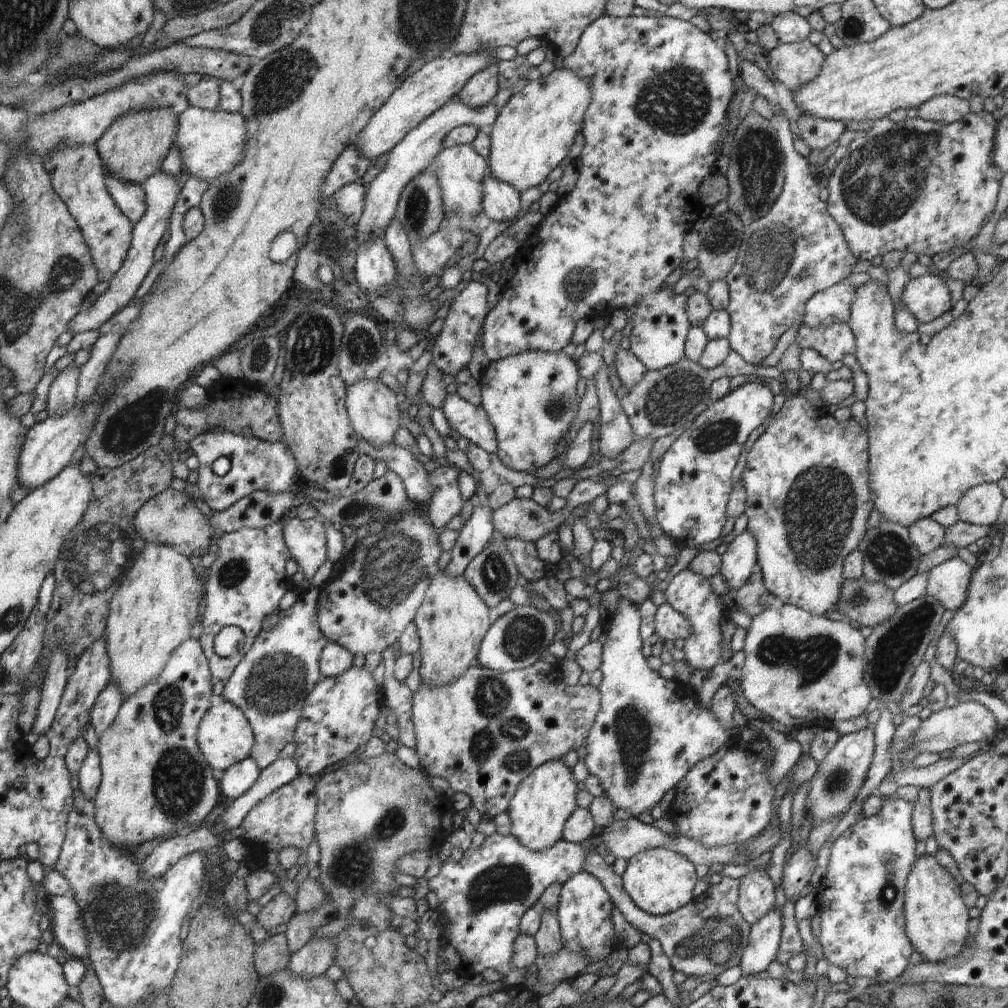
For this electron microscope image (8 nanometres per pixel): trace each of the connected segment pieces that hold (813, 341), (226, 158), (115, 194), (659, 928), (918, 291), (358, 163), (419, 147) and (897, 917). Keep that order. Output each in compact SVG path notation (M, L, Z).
M834 323L825 328L800 324L795 341L802 350L814 348L835 365L855 351L855 338L847 323Z
M188 107L177 116L177 129L173 138L173 146L179 150L182 169L191 177L211 179L227 173L239 163L244 154L246 123L239 112L229 113L216 110L209 111L198 107Z
M108 172L104 173L108 192L122 214L135 225L145 215L146 195L144 189L134 183L119 181Z
M602 851L588 853L583 870L602 883L626 922L660 942L673 972L682 972L687 978L697 978L703 974L714 974L718 977L728 968L739 966L751 931L751 926L744 920L737 907L740 880L722 876L720 883L710 884L704 893L694 897L686 906L667 915L654 916L634 904L624 890L622 877L614 871L613 865L604 861L603 856Z
M937 275L910 279L903 292L902 302L918 322L930 322L953 308L950 289Z
M348 143L333 162L330 172L324 179L321 204L339 188L357 181L370 168L370 165L371 160L365 157L354 143Z
M450 100L440 110L426 118L422 124L411 130L403 138L399 146L388 152L387 165L369 184L363 213L356 227L356 244L362 245L366 243L371 238L371 235L383 238L386 229L389 227L389 222L392 222L392 219L395 218L402 190L411 180L414 180L419 174L433 166L434 158L443 149L443 140L451 130L464 125L474 125L479 130L487 130L495 123L498 115L499 110L492 103L488 103L481 109L472 110L460 101L454 102Z
M881 797L882 806L877 814L862 818L859 822L855 823L847 830L845 830L831 848L830 860L826 872L826 876L822 881L822 885L818 890L819 893L819 912L821 913L821 932L817 941L822 945L825 958L830 962L839 966L850 977L854 977L857 983L871 983L874 980L880 982L892 981L899 977L903 971L905 971L910 964L910 954L914 952L912 943L908 940L907 932L904 930L905 918L904 918L904 899L905 899L905 886L907 885L907 876L912 870L916 857L916 842L913 830L912 830L912 815L913 815L913 803L905 801L904 799L894 797Z

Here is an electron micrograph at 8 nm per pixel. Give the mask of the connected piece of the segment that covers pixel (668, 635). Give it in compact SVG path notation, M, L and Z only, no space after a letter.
M668 603L660 605L655 614L655 632L666 640L686 640L693 632L691 622Z

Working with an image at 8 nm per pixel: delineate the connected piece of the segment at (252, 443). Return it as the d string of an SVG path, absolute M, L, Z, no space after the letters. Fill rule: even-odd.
M225 432L222 434L202 433L189 442L190 453L199 460L198 480L196 486L202 491L203 501L217 513L232 506L238 499L248 496L254 491L289 491L299 476L295 458L292 457L288 445L281 441L269 443L258 437L245 438L242 434ZM220 456L226 456L231 468L224 476L212 471L212 462Z

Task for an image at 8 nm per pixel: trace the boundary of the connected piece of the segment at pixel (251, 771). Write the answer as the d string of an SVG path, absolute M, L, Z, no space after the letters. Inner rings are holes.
M250 756L224 771L222 780L218 781L219 789L226 798L235 801L240 795L248 792L253 782L260 776L260 771L256 761Z

